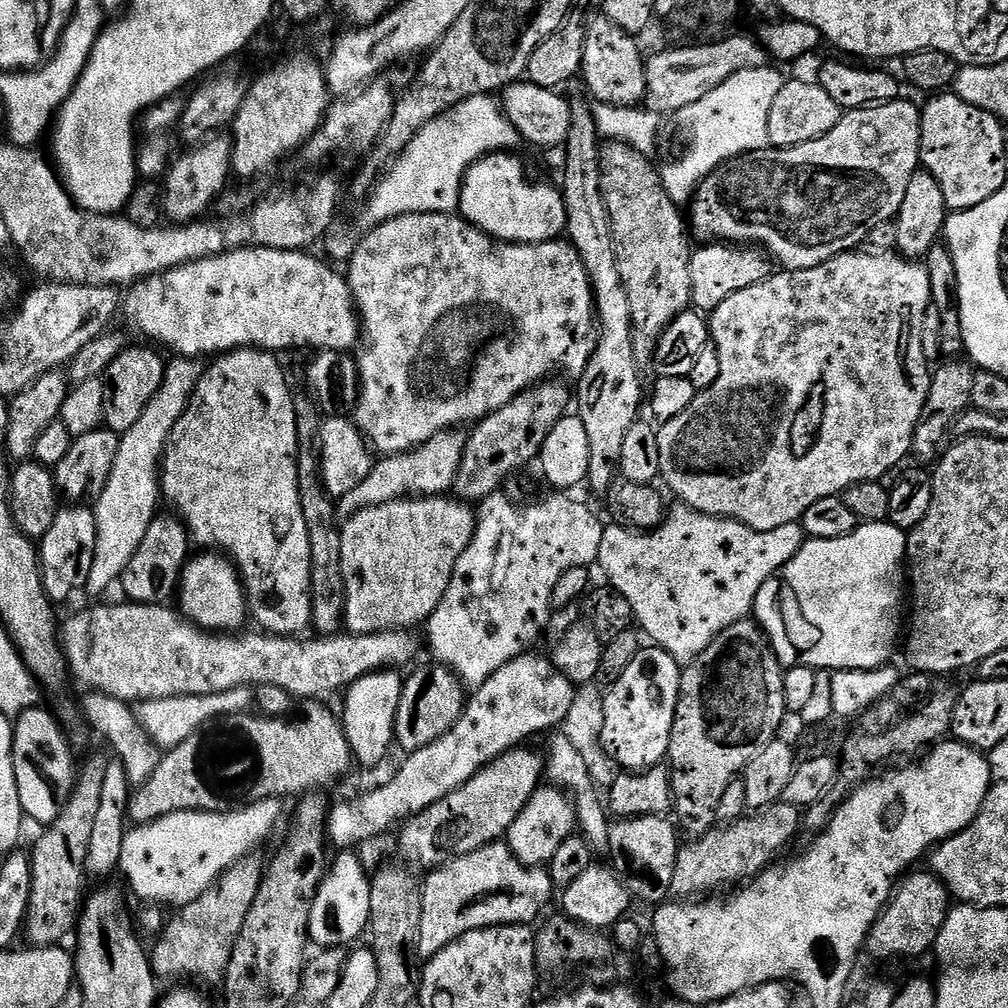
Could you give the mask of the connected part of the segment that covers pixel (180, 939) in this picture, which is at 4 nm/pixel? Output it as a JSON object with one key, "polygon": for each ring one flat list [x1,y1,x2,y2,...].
{"polygon":[[249,854,220,876,215,885,188,904,181,905,161,929,153,950,150,950,152,971,161,981,170,978,188,978,206,984,225,979,234,942,241,934,254,898,260,889,266,871,263,859]]}

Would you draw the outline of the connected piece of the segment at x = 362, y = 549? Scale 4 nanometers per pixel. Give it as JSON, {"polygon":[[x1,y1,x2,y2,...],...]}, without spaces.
{"polygon":[[447,495,395,500,389,504,379,504,378,506,363,508,361,512,355,512,354,515,347,517,340,533,342,538,342,578,344,579,343,627,349,633,365,636,375,632,412,630,415,629,415,624,423,625,428,621,434,614,434,610,438,610,438,602,442,602,442,598,446,594,446,586,450,586,450,578,454,574,454,566,458,562,458,558,462,558,466,546,470,546,470,542,474,538,477,519,477,513,474,511,471,503,461,502,459,499,449,498]]}

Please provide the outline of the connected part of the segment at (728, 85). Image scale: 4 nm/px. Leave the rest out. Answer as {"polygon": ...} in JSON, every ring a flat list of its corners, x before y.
{"polygon":[[772,66,740,70,701,101,675,114,679,134,691,140,680,158,660,172,662,183,673,202,678,206,685,205,695,195,700,182,726,161,743,156,745,152,769,147,766,118,770,116,770,106,774,106,774,98,778,98,778,90,782,90,785,82,785,77,780,77]]}

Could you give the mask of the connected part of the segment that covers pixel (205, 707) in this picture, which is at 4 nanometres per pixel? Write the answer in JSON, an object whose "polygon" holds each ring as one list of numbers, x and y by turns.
{"polygon":[[251,687,235,688,229,692,219,692,209,696,175,696,174,698,158,698,157,700,141,700,134,711,142,730,161,750,177,748,194,730,211,725,217,718,243,713,254,704,254,692]]}

